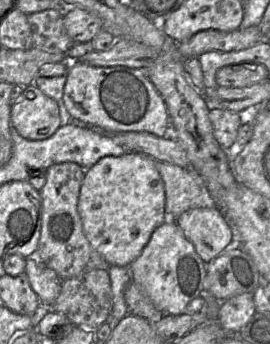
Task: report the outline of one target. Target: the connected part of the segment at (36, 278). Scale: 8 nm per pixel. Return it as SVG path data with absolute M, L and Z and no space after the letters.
M37 257L26 259L25 272L30 286L36 293L44 309L50 309L57 299L63 279L57 273L44 265Z

